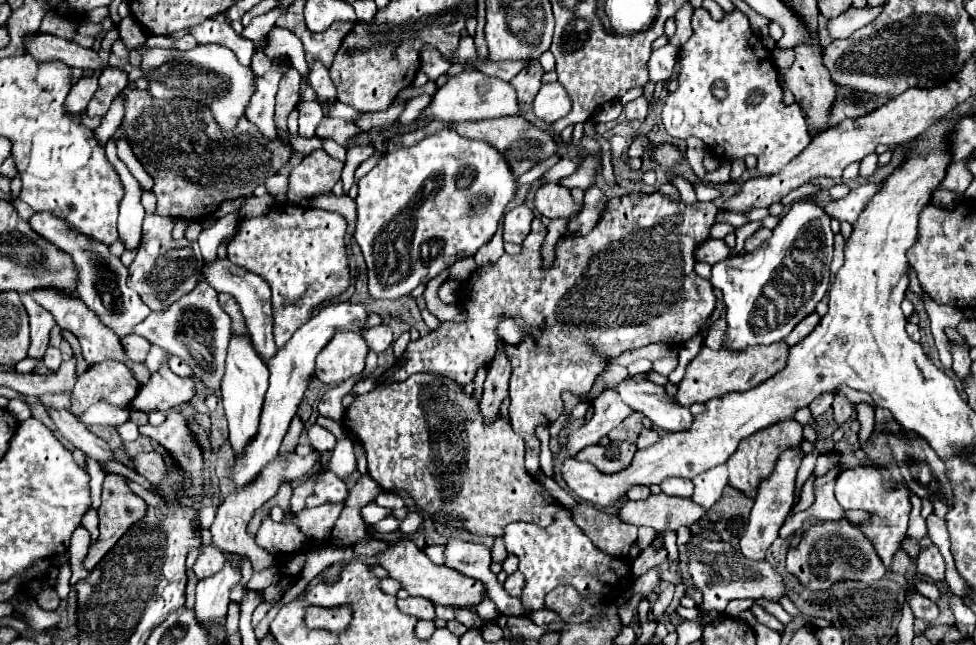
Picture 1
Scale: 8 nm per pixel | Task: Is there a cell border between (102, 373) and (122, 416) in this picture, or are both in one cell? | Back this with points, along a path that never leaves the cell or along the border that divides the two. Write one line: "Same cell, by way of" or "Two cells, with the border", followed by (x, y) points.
Two cells, with the border (78, 417), (80, 417), (92, 405), (100, 401), (104, 401), (105, 403), (111, 404), (116, 407), (130, 407)

